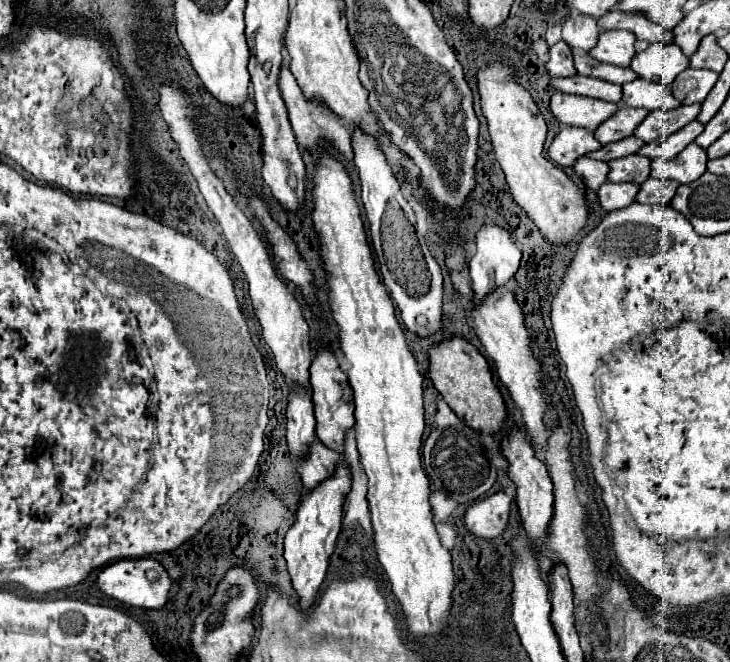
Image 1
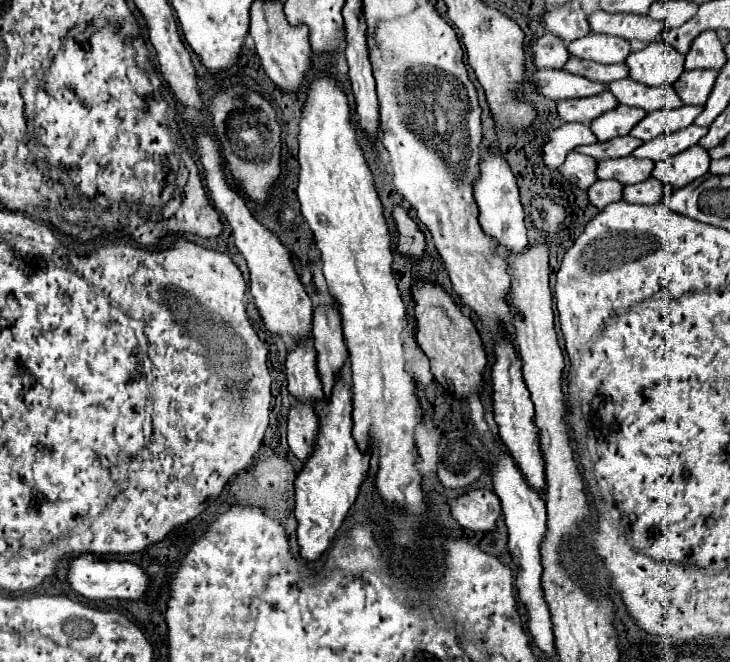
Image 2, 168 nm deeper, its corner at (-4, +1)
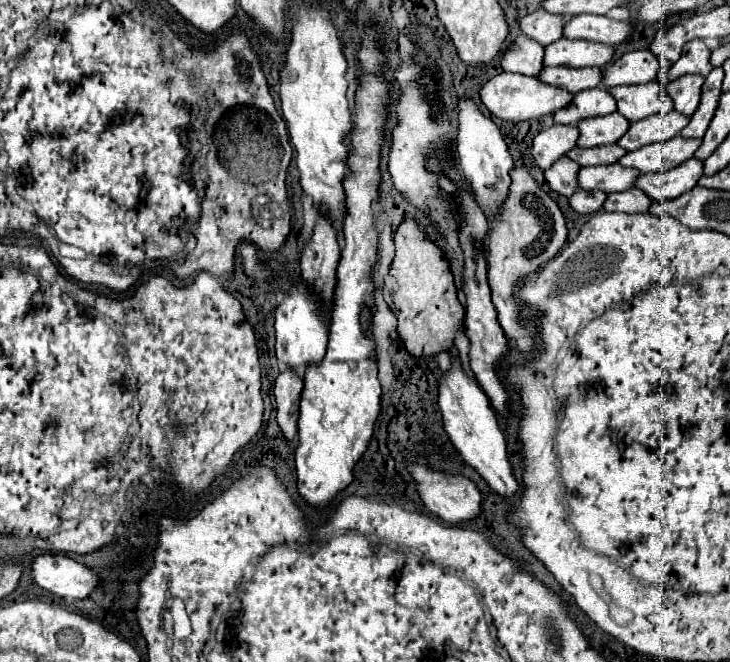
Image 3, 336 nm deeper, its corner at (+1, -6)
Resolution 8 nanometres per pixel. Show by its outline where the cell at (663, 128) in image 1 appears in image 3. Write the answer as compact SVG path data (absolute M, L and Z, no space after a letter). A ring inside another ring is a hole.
M671 111L667 115L653 115L641 121L635 121L629 131L619 139L619 145L627 151L635 151L643 145L667 141L681 133L681 129L689 123L689 117L677 111Z

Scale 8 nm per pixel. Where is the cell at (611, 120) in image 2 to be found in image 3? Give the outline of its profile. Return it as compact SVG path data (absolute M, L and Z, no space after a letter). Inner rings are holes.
M605 115L605 117L591 117L591 119L583 119L579 121L577 129L581 131L579 137L579 147L599 147L599 145L609 145L609 143L617 143L629 129L629 121L619 115Z

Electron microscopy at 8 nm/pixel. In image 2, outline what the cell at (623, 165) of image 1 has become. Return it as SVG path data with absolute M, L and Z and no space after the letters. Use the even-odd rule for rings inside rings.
M634 156L616 158L616 160L602 160L596 166L598 180L618 180L620 184L638 184L650 178L654 168L652 160L640 160Z

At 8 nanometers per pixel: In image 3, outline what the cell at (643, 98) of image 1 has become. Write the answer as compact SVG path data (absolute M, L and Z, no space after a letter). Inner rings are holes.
M657 81L645 85L621 85L609 87L609 93L617 101L617 111L629 121L641 121L655 113L673 111L673 103Z

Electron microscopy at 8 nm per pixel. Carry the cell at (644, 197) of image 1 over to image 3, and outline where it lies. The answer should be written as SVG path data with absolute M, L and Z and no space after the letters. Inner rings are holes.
M637 187L625 193L611 193L605 201L605 211L623 211L623 213L645 213L651 207L651 199Z

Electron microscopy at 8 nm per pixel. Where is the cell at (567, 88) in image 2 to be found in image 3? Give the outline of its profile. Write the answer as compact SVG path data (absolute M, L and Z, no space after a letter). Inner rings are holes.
M499 73L483 85L481 101L495 117L517 123L517 121L537 119L541 115L555 113L561 107L567 107L573 101L573 93L569 93L563 87L547 85L547 83L539 81L537 77L527 77L527 75L517 75L517 73Z

